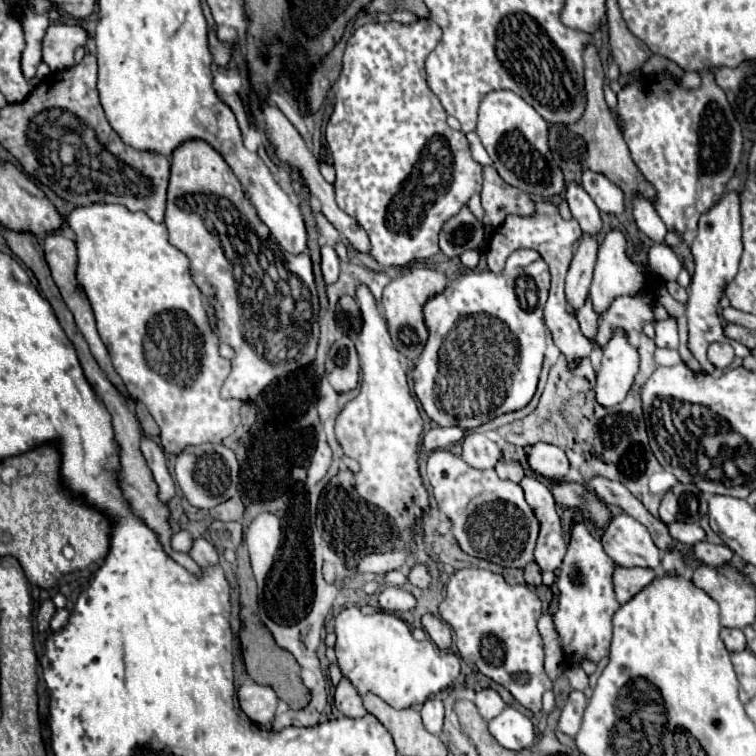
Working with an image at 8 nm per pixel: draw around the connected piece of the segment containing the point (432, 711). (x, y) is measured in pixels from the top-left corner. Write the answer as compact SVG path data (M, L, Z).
M427 699L421 707L421 717L423 717L425 729L433 735L439 735L441 727L443 727L443 703L441 703L441 699Z

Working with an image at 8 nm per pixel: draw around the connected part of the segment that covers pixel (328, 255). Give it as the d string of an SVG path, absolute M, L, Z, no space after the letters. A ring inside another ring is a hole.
M321 247L321 269L323 269L323 279L327 285L335 283L339 277L339 257L333 247Z

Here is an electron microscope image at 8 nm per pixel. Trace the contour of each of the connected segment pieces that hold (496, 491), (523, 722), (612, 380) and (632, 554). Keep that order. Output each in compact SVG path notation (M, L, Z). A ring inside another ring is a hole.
M437 449L427 459L427 479L433 487L435 501L439 509L453 521L453 535L459 541L461 549L473 557L481 557L487 561L493 561L501 567L525 567L533 561L533 549L539 535L539 521L525 501L523 489L517 483L511 481L499 481L495 469L475 469L467 465L459 455L453 455L451 451Z
M505 707L495 719L491 719L489 731L499 745L511 751L529 749L535 741L535 729L531 719L513 707Z
M615 329L607 345L603 347L603 359L597 371L597 401L605 407L621 403L631 389L637 369L637 349L629 343L629 337L623 329Z
M627 513L611 517L601 537L605 553L623 567L659 567L659 549L649 537L647 527Z

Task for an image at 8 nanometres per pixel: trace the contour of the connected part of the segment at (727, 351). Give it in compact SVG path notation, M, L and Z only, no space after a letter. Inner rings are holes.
M711 343L711 347L707 349L707 359L719 367L719 369L725 369L733 363L733 347L729 343Z

